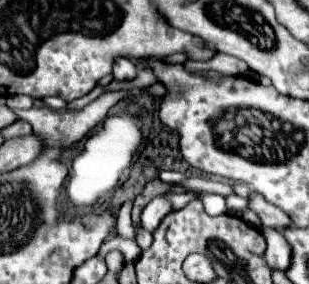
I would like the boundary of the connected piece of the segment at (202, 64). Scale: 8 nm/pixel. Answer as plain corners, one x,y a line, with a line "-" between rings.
219,53
215,57
211,57
209,61
187,61
185,67
193,73
203,73
203,71
219,71
225,75
245,75
249,71
247,63
243,63
241,59
229,57
225,53

